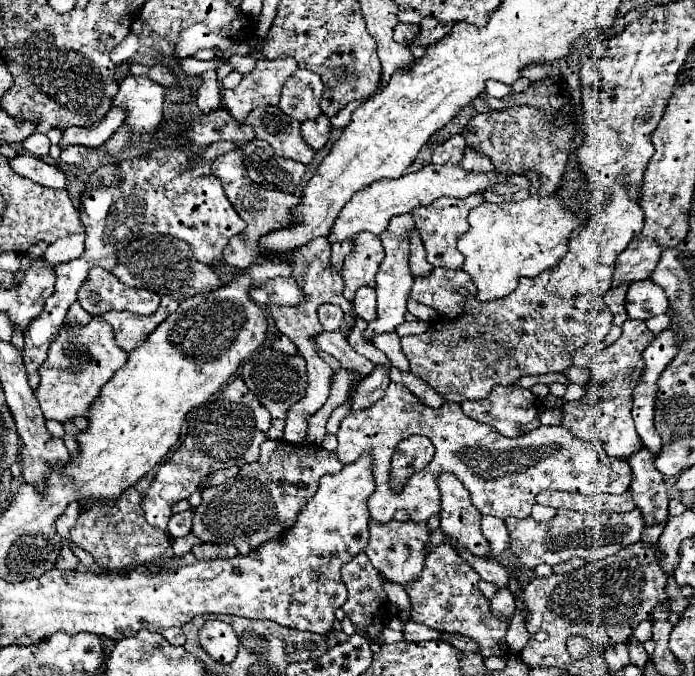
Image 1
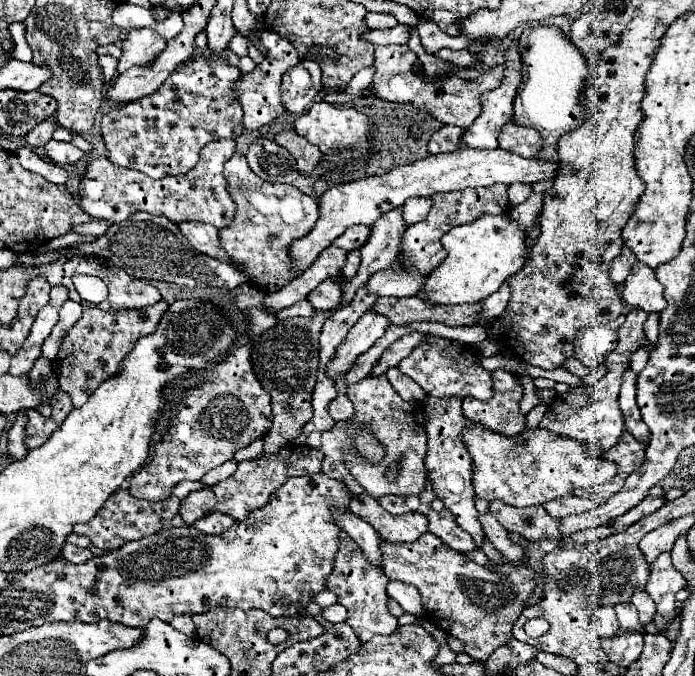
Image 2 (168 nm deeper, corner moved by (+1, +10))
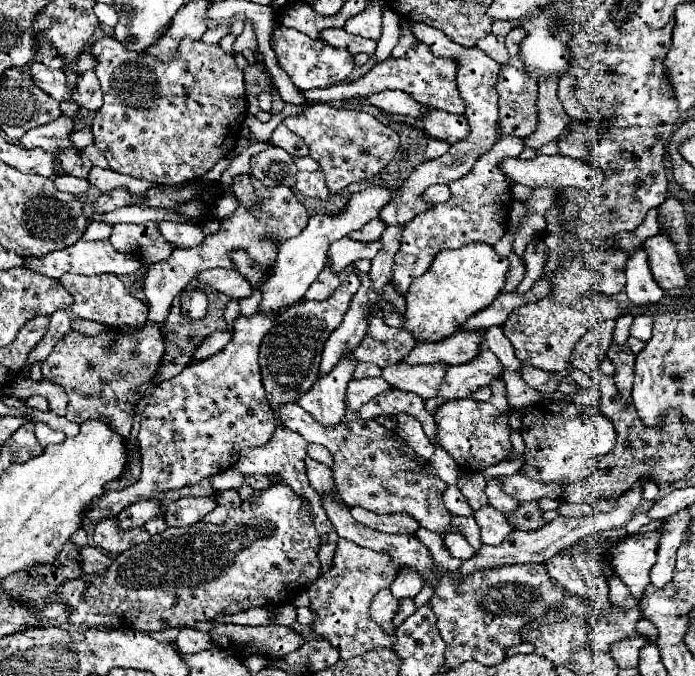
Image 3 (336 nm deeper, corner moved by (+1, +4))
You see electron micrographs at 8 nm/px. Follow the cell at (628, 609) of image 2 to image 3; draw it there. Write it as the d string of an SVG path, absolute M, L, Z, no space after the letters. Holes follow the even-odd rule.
M610 576L608 578L608 588L610 588L610 602L612 604L620 604L622 608L634 608L638 602L630 596L630 590L626 588L626 584L622 584L618 580L618 576Z

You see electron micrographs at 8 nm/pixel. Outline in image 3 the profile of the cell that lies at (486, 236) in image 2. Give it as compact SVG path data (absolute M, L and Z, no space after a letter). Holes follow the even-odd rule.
M468 244L466 248L460 250L442 250L430 270L426 274L422 274L420 278L416 278L410 286L410 292L406 294L406 312L404 312L404 330L410 332L416 342L440 342L452 334L458 332L458 328L462 328L462 324L474 316L474 312L480 312L482 308L488 308L496 296L500 294L502 286L504 286L504 276L508 272L508 260L498 256L494 252L492 246L488 244Z

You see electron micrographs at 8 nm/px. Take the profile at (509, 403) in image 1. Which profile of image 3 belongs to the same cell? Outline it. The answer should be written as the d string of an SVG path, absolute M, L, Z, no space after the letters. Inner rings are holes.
M494 380L492 398L488 402L462 398L462 400L448 400L446 404L438 406L438 412L432 414L438 428L436 444L442 446L458 462L462 470L482 470L500 464L512 452L508 414L510 406L506 400L504 380Z

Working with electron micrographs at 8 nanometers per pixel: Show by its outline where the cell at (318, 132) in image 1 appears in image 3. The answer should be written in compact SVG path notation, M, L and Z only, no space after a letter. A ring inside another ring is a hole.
M328 102L304 104L304 110L298 116L284 118L284 124L310 148L310 158L322 166L330 192L338 192L352 182L376 176L394 158L400 146L400 136L372 114L352 108L338 108Z

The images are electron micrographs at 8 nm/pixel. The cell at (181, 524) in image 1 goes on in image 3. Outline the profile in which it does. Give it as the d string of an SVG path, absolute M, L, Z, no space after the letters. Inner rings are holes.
M138 500L130 506L126 506L118 516L118 528L126 530L126 528L140 528L146 520L154 518L156 514L162 512L162 506L156 504L156 502L150 502L150 500Z

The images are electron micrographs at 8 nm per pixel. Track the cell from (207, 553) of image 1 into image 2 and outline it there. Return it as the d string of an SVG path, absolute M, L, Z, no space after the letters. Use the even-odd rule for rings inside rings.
M214 512L214 514L208 514L208 516L200 518L200 520L194 524L194 528L196 528L198 532L202 532L202 534L224 534L232 524L234 524L234 518L230 518L230 516L226 516L226 514Z

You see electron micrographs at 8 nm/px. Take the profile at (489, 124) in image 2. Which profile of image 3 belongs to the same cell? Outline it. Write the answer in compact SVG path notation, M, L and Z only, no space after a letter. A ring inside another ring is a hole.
M522 26L512 28L506 34L506 48L510 54L510 62L500 68L500 78L498 78L500 130L502 130L502 134L510 134L510 136L518 136L518 138L526 138L538 126L538 108L536 108L538 84L534 78L530 78L530 74L524 70L524 64L520 60L520 42L524 40L524 36L526 36L526 32Z

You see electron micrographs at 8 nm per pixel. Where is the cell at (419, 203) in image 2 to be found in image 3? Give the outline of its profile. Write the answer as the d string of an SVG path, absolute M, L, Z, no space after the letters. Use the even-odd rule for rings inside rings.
M438 184L438 186L430 186L428 192L424 192L424 200L438 204L438 202L446 202L450 198L450 188L448 184Z

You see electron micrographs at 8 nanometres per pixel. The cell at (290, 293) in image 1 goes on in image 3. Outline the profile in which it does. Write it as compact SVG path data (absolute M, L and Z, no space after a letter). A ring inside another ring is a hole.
M158 222L162 236L180 248L194 248L202 244L204 234L196 224L176 224L176 222Z

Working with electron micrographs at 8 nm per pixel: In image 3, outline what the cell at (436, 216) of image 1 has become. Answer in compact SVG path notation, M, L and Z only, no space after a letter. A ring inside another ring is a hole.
M504 136L500 138L490 152L480 156L474 164L474 170L466 174L464 178L450 182L452 196L448 202L434 206L430 212L414 216L404 232L402 232L402 246L394 256L394 268L392 268L392 282L398 292L406 294L412 280L422 276L434 256L444 248L462 248L472 242L484 242L484 244L496 244L506 228L508 228L508 212L510 212L510 200L512 190L510 184L504 180L502 172L498 172L498 160L514 158L524 150L522 138Z

